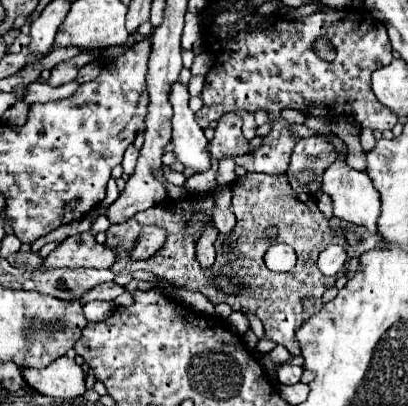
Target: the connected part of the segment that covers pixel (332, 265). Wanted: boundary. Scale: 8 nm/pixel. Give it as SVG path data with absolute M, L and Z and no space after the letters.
M339 245L327 247L325 253L319 255L319 271L323 275L339 273L343 269L343 265L345 265L345 257L347 257L347 253L345 253L343 247L339 247Z

